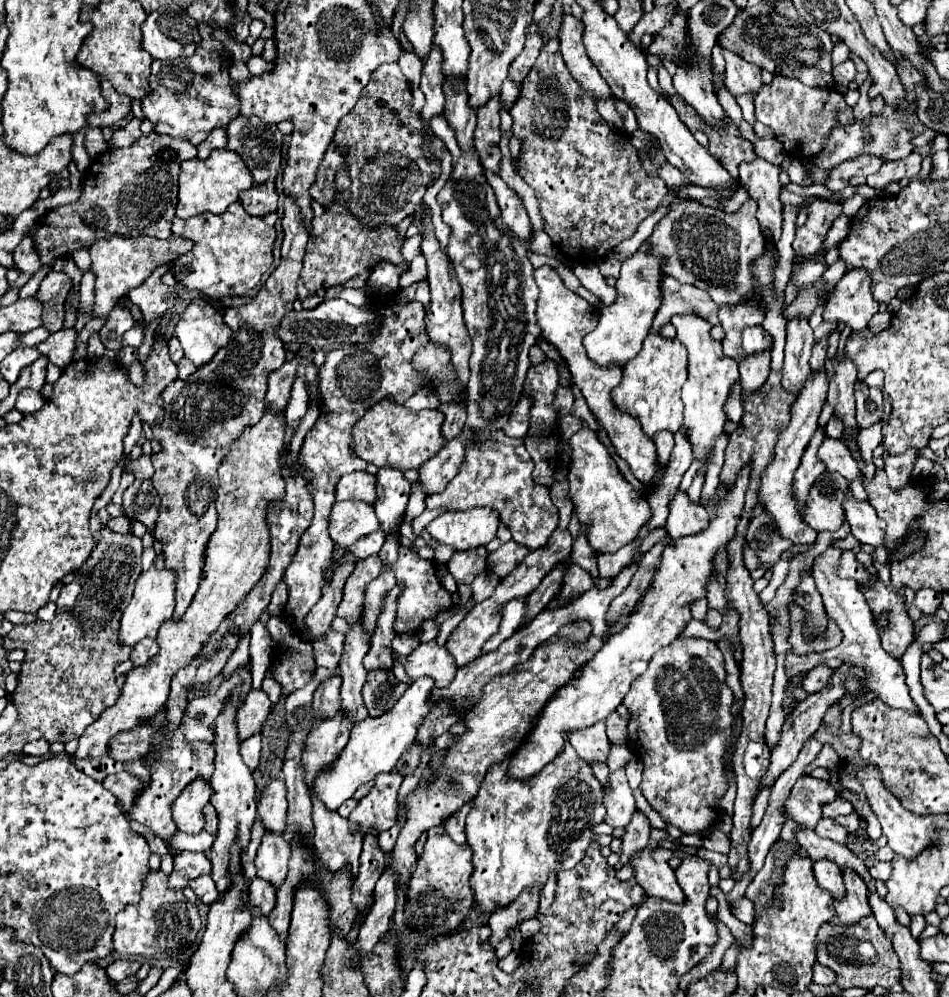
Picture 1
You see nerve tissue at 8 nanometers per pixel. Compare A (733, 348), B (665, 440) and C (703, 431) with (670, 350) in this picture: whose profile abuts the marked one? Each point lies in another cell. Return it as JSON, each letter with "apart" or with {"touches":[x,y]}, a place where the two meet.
{"A":"apart","B":{"touches":[663,430]},"C":{"touches":[686,378]}}

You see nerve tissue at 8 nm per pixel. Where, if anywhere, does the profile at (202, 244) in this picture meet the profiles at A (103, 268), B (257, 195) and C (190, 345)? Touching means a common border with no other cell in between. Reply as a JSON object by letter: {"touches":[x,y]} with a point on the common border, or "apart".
{"A":{"touches":[185,238]},"B":{"touches":[247,211]},"C":{"touches":[205,296]}}

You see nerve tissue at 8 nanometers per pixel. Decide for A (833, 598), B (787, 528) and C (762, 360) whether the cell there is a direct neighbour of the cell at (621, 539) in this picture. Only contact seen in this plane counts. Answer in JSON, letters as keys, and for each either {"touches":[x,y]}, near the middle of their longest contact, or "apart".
{"A":"apart","B":"apart","C":"apart"}

